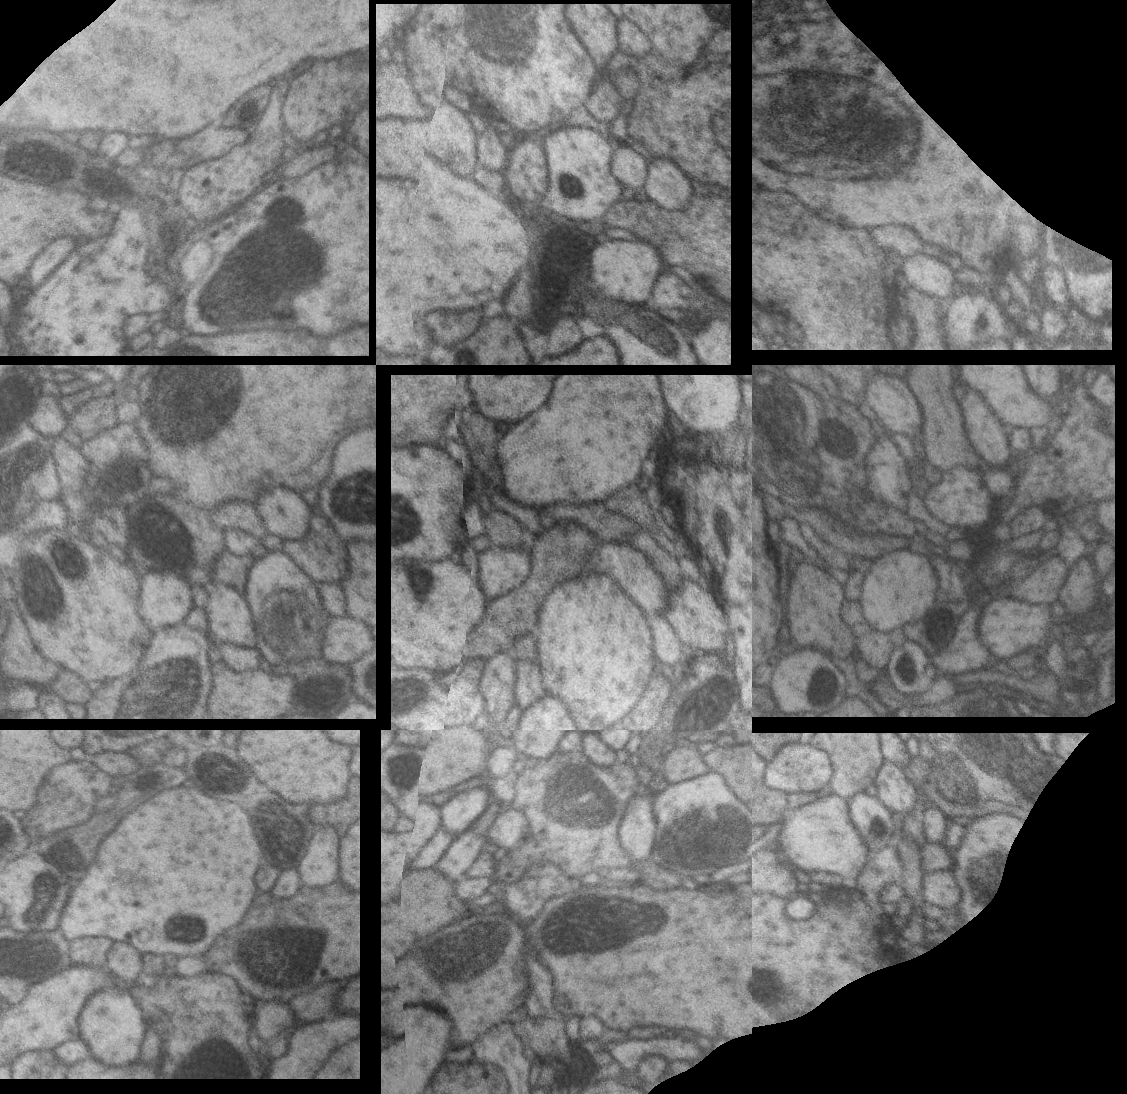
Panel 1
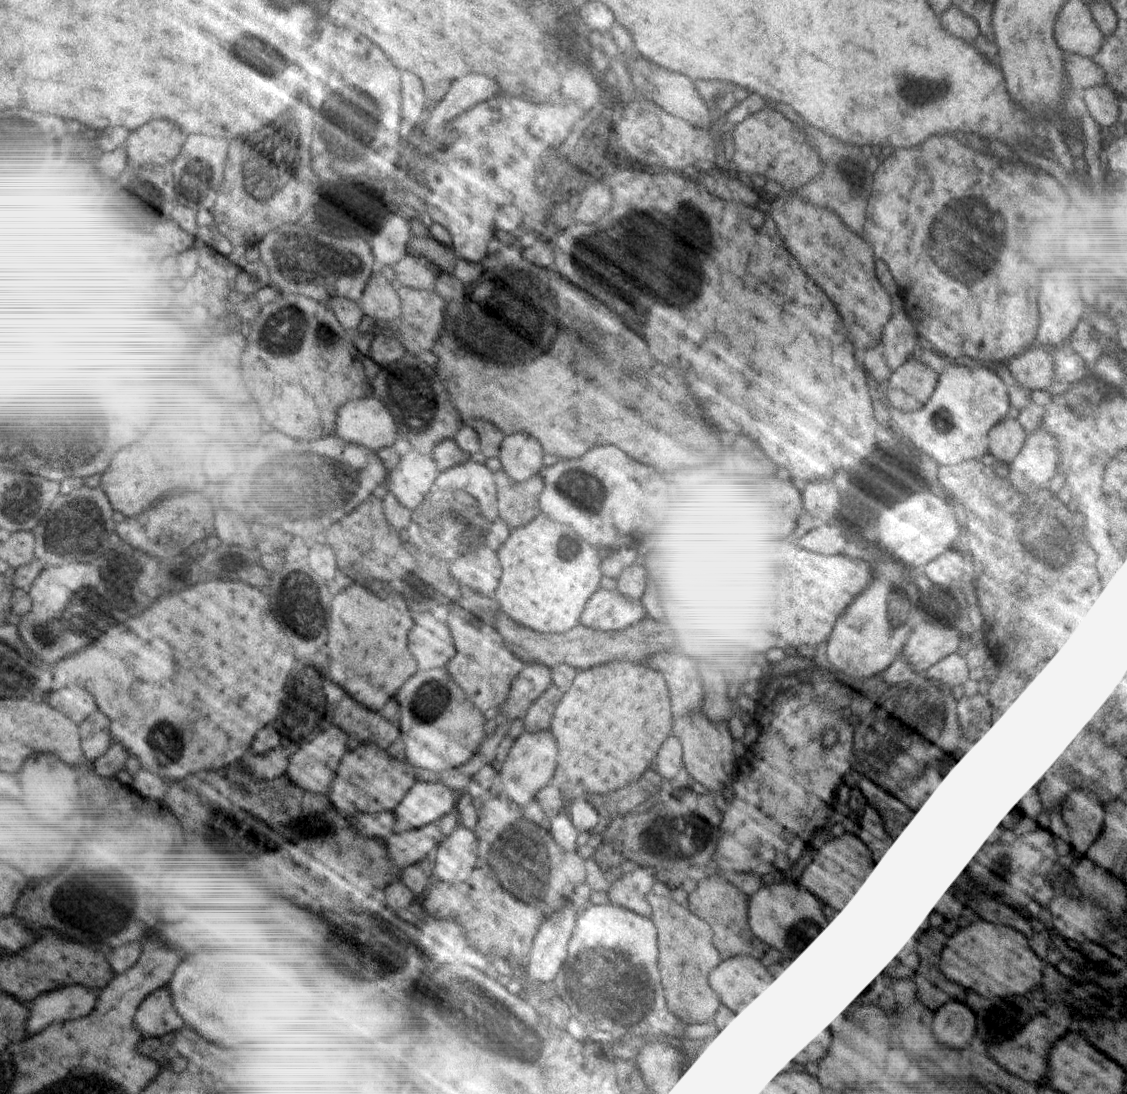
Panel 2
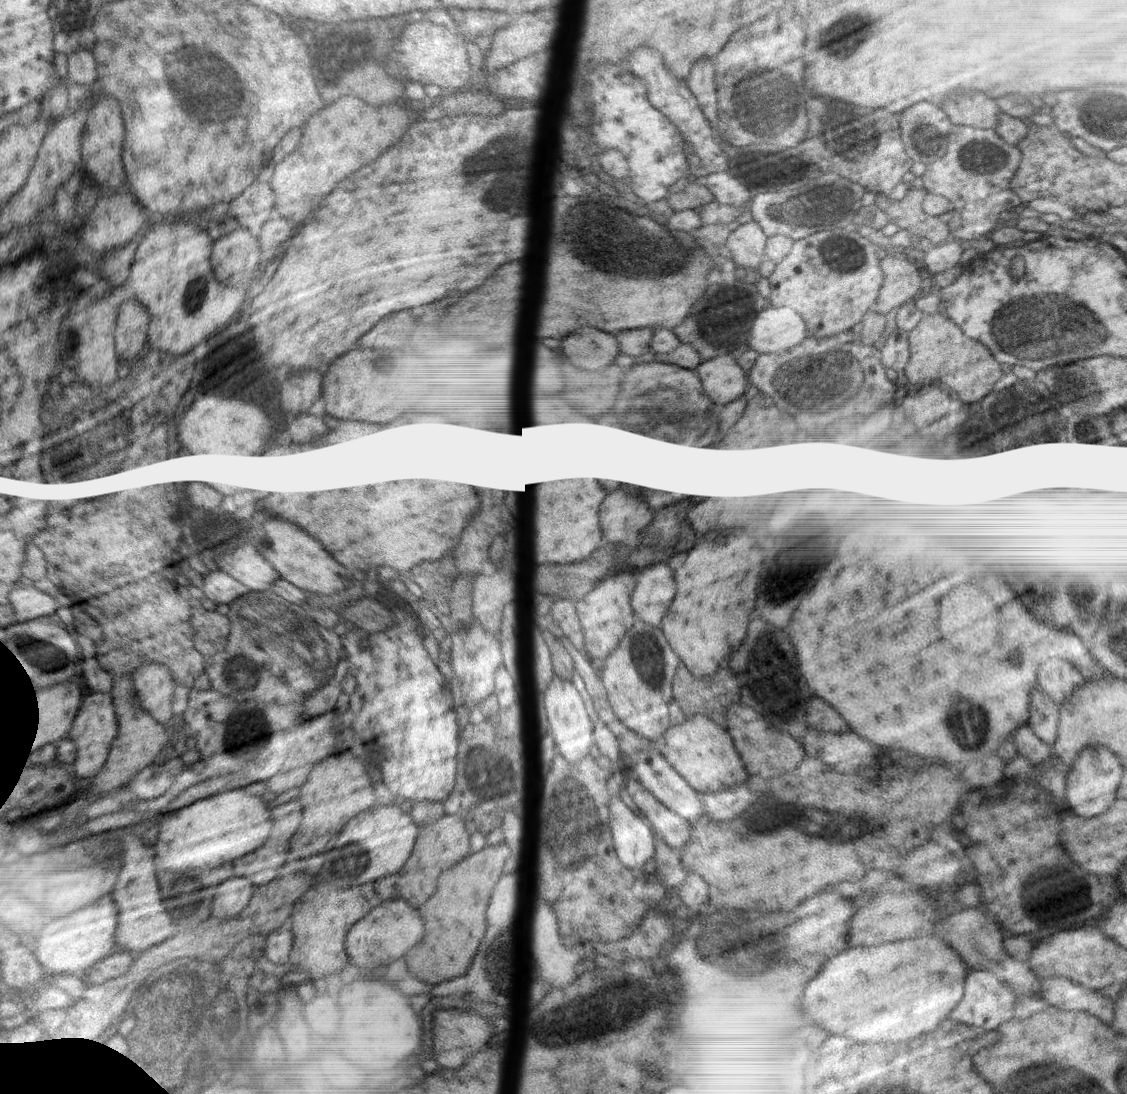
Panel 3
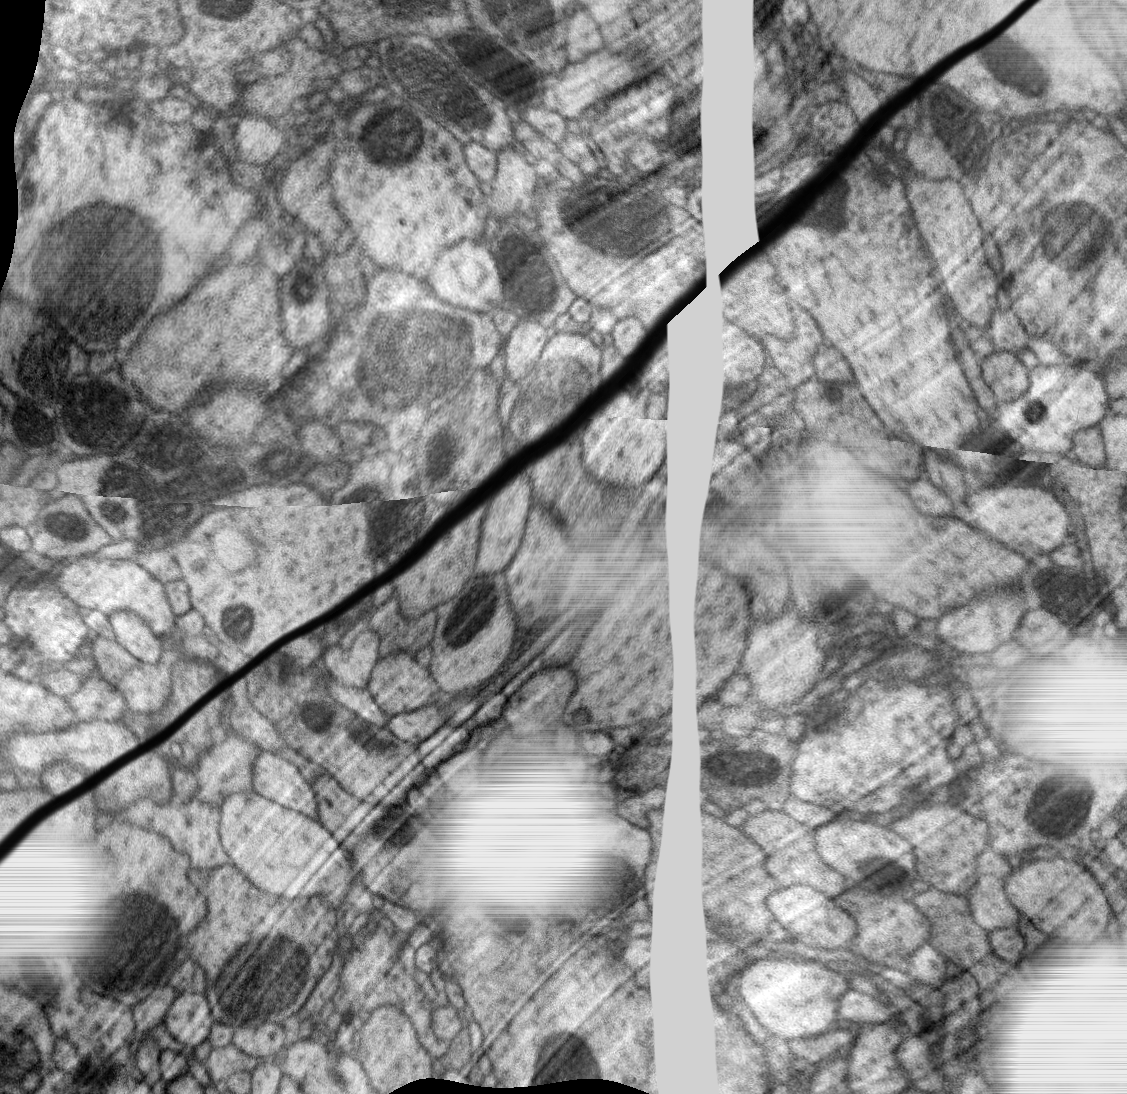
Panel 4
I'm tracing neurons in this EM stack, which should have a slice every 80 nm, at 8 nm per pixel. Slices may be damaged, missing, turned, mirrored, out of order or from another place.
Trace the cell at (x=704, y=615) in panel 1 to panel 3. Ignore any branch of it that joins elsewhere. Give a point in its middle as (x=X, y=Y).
(x=474, y=657)

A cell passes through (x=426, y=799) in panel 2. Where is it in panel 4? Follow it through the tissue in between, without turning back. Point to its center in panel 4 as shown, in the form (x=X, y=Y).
(x=414, y=728)

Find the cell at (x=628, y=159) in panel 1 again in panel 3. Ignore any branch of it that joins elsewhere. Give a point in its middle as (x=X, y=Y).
(x=132, y=329)

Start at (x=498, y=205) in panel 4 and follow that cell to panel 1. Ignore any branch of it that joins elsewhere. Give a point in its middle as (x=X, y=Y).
(x=71, y=463)

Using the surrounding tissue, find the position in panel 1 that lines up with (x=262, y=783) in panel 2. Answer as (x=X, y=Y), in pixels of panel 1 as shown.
(x=286, y=906)

